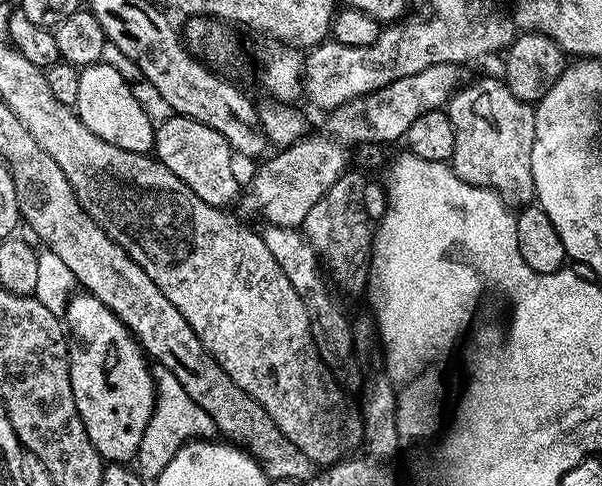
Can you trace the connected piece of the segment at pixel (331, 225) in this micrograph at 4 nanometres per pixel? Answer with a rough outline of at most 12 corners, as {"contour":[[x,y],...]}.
{"contour":[[355,169],[316,200],[304,233],[339,291],[361,295],[386,210]]}

